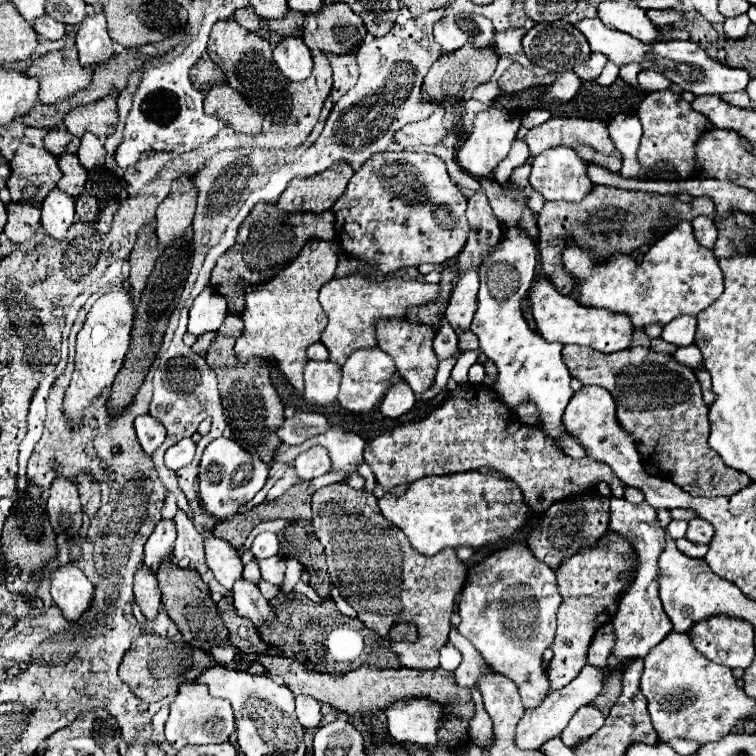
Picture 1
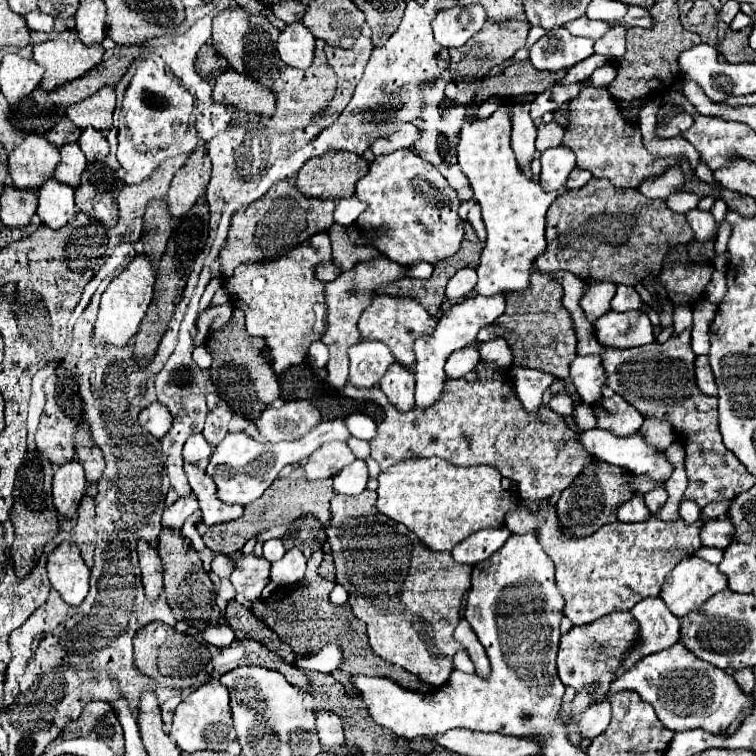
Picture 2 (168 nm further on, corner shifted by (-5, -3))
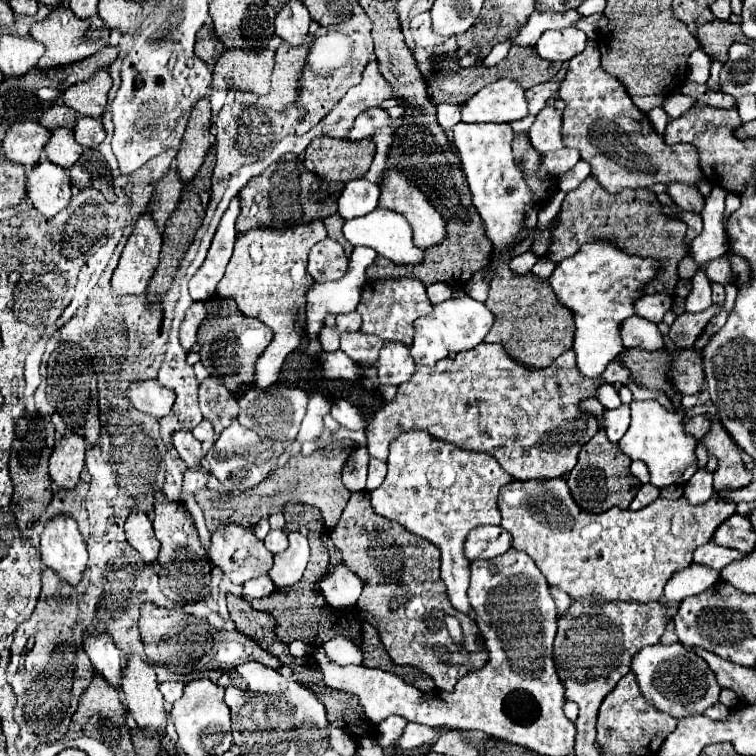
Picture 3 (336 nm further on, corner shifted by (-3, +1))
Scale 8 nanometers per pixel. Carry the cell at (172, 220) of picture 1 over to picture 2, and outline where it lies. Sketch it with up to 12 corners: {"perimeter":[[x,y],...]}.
{"perimeter":[[205,143],[175,173],[167,193],[175,220],[205,193],[211,159]]}

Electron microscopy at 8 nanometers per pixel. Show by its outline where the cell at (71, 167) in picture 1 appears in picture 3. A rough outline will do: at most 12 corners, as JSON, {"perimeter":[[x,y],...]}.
{"perimeter":[[67,127],[53,131],[45,145],[47,159],[71,169],[83,147]]}

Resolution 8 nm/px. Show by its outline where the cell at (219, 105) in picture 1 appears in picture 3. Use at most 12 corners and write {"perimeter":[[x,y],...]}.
{"perimeter":[[227,49],[213,69],[211,89],[271,91],[271,49]]}

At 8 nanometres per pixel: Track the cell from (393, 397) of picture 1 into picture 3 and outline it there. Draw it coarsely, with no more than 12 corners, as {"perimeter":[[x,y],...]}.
{"perimeter":[[385,343],[377,371],[381,385],[399,387],[415,373],[409,347]]}

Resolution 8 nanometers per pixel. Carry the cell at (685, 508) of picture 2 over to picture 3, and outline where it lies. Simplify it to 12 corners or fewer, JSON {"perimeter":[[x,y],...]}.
{"perimeter":[[699,469],[683,487],[689,505],[711,499],[713,475]]}

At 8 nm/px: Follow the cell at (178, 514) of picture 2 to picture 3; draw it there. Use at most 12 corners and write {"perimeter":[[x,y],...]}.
{"perimeter":[[187,469],[181,491],[197,493],[205,487],[203,469]]}

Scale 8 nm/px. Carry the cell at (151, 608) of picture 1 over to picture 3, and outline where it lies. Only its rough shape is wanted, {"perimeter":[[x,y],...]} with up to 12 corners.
{"perimeter":[[135,511],[125,523],[129,545],[153,563],[159,543],[147,513]]}

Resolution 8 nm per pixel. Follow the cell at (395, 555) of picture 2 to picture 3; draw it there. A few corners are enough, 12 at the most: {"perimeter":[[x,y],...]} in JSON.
{"perimeter":[[349,497],[329,537],[363,581],[361,617],[397,665],[439,689],[481,669],[459,655],[439,551]]}

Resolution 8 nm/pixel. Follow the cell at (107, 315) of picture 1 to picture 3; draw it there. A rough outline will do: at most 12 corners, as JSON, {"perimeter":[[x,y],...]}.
{"perimeter":[[145,213],[111,277],[113,295],[139,297],[159,265],[161,231]]}

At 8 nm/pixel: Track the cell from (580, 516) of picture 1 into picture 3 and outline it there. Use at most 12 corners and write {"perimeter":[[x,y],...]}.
{"perimeter":[[601,427],[567,487],[587,513],[627,509],[641,487]]}

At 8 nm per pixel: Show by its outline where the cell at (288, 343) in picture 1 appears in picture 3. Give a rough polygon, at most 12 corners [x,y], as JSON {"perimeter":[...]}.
{"perimeter":[[317,221],[249,231],[217,293],[275,333],[255,367],[269,389],[305,337]]}

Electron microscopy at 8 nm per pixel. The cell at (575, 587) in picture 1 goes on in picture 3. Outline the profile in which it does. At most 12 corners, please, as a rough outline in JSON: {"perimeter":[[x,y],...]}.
{"perimeter":[[511,481],[501,527],[571,601],[659,601],[735,505],[579,511]]}

